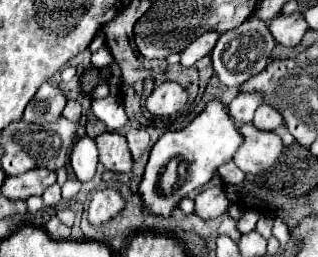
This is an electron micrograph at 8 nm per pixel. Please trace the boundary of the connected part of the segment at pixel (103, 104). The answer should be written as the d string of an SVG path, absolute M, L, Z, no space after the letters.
M109 95L105 99L93 99L91 109L95 117L105 123L107 131L117 131L127 123L127 115L123 111L123 99L117 95Z

